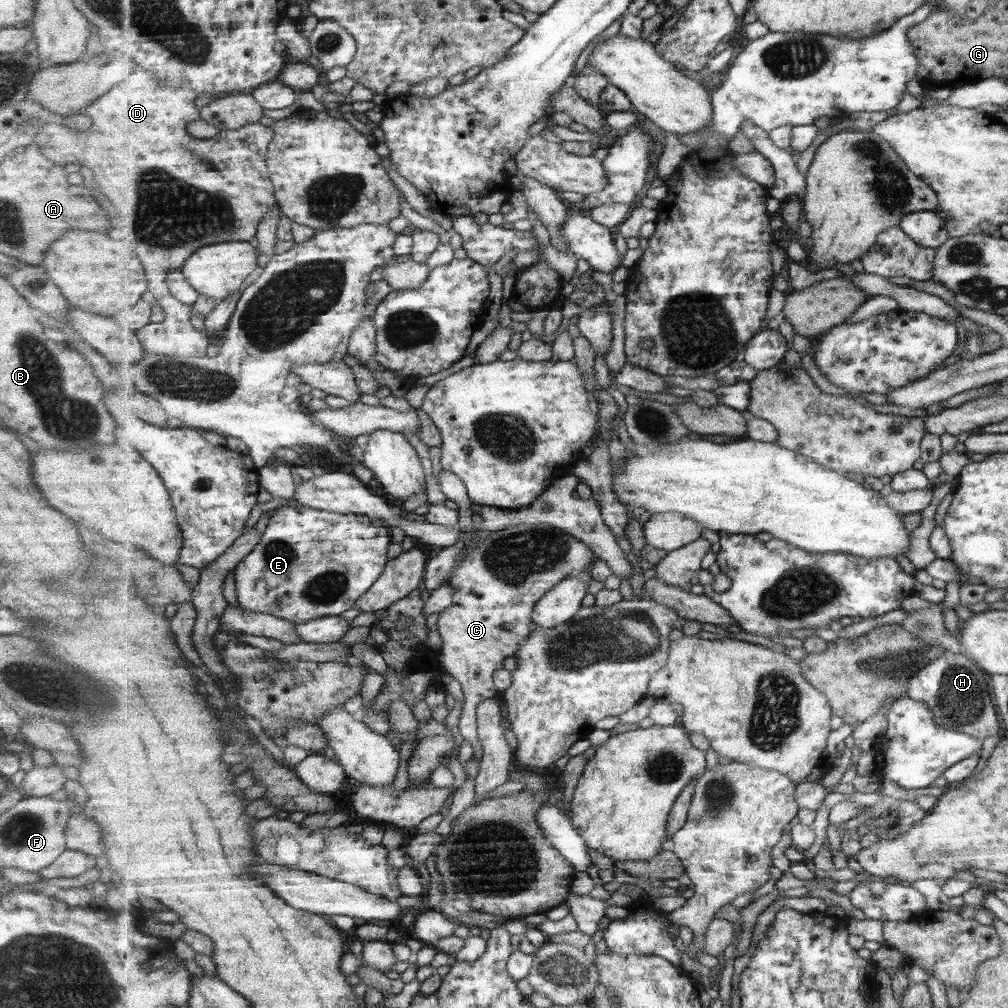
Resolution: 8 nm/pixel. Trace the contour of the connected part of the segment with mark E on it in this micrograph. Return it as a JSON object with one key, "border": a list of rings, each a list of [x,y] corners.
{"border":[[[303,505],[281,506],[266,524],[259,544],[234,570],[237,604],[245,610],[271,613],[295,624],[339,616],[354,608],[357,600],[383,575],[389,563],[389,546],[393,543],[390,530],[373,526],[371,520],[369,516],[338,514]]]}

